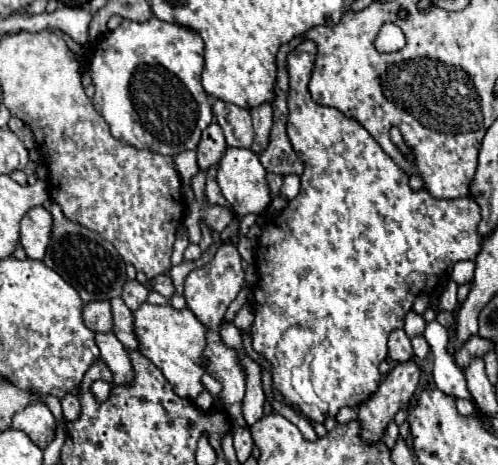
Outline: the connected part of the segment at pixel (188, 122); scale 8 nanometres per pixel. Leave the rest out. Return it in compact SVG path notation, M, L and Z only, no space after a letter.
M155 16L143 24L123 20L121 26L97 46L91 58L89 70L97 88L93 96L95 108L111 126L113 136L133 144L135 148L149 148L151 152L165 156L177 156L185 150L195 150L201 140L201 132L213 120L211 102L201 86L203 64L203 40L191 28L163 22Z

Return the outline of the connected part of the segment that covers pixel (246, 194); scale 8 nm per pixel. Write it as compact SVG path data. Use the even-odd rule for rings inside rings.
M227 148L225 156L219 162L217 182L221 186L223 196L229 200L229 204L233 206L237 216L245 216L245 214L255 214L257 216L271 204L271 190L269 190L269 184L267 184L267 170L259 162L259 156L251 150L247 150L247 148Z

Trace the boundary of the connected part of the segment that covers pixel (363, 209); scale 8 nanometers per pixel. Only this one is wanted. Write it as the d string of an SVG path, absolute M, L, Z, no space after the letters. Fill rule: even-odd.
M305 40L287 60L291 76L287 134L305 164L305 172L301 174L299 194L263 228L257 240L255 266L259 280L253 290L255 320L251 340L253 350L271 362L273 388L285 398L285 404L295 404L309 422L323 424L327 416L335 416L343 406L357 406L379 388L379 364L387 358L387 336L403 328L403 318L413 308L415 298L447 282L455 262L477 258L481 250L481 236L477 236L481 210L471 196L435 200L425 190L411 192L405 172L385 156L383 148L361 124L335 108L315 104L307 90L315 54L317 48ZM303 364L309 364L315 394L327 404L327 412L303 402L293 390L291 370Z

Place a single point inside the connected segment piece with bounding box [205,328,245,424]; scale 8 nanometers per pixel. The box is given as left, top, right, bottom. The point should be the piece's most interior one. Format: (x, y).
(222, 362)

